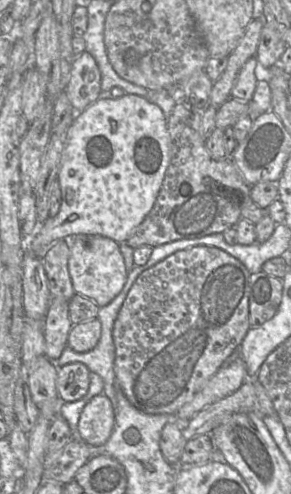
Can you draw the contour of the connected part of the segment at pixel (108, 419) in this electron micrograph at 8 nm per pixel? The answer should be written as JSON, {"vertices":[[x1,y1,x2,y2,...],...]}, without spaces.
{"vertices":[[103,394,94,396,82,409,77,436,92,446,101,446,109,439,115,423,111,401]]}

